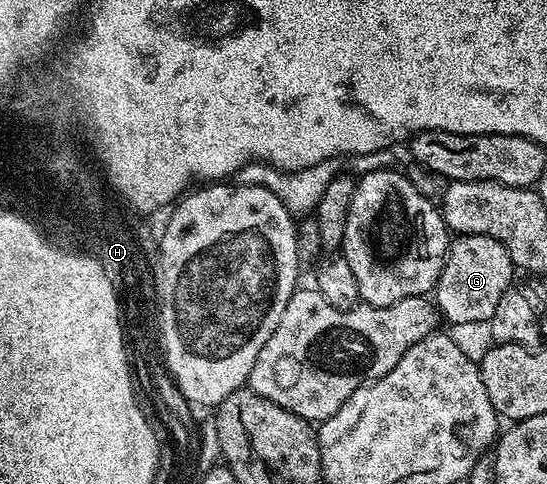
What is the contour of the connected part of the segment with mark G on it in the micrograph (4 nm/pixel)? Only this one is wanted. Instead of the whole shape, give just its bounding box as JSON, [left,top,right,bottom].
[433,234,517,325]

